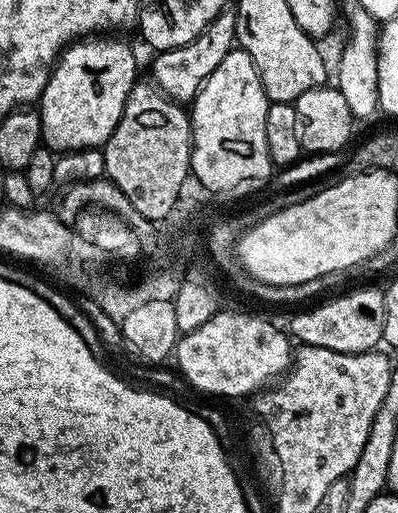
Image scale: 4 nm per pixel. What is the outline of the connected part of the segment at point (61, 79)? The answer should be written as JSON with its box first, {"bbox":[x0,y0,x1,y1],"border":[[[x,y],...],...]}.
{"bbox":[42,38,139,154],"border":[[[82,38],[69,45],[44,86],[42,144],[55,154],[102,148],[120,122],[124,102],[139,79],[138,60],[124,41],[106,39],[110,38]]]}

